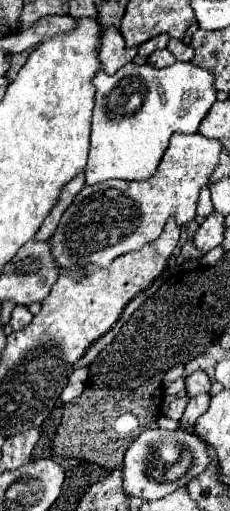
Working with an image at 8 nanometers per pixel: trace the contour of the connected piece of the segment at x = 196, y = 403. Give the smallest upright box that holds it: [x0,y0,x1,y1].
[182,394,210,424]

